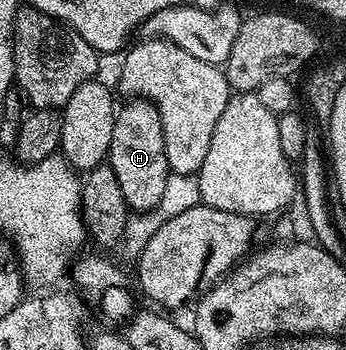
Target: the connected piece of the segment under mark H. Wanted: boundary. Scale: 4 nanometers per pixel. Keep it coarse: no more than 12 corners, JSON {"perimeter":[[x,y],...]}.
{"perimeter":[[145,100],[117,111],[108,161],[127,207],[154,212],[171,168]]}

